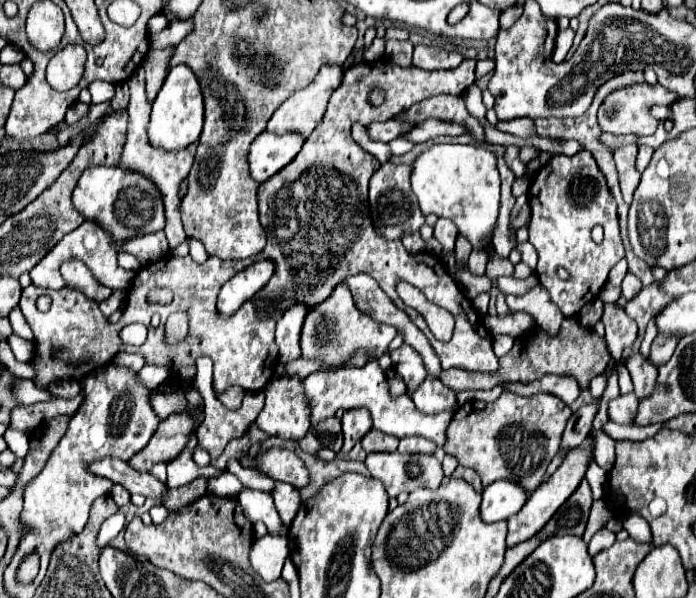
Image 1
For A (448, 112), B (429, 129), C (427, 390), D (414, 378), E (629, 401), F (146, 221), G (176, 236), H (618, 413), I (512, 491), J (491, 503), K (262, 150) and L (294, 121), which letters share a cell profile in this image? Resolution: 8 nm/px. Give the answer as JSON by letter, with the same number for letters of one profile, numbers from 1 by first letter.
{"A":1,"B":2,"C":3,"D":4,"E":5,"F":6,"G":7,"H":5,"I":8,"J":8,"K":9,"L":10}

